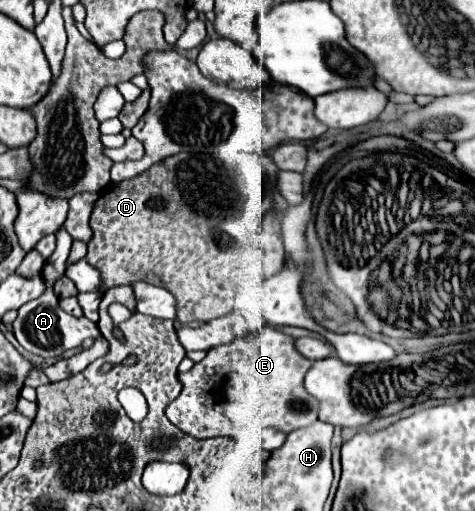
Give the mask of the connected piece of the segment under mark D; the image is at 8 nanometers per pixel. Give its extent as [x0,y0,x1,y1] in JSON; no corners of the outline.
[88,153,396,365]

